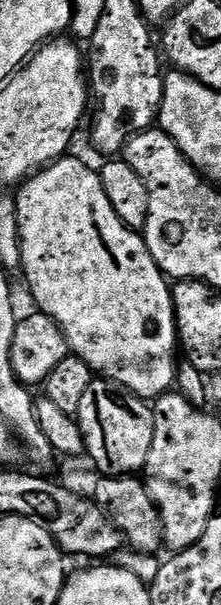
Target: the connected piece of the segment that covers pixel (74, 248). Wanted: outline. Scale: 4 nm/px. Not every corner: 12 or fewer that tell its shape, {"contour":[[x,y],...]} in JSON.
{"contour":[[74,154],[16,200],[37,307],[99,377],[175,387],[174,294]]}

